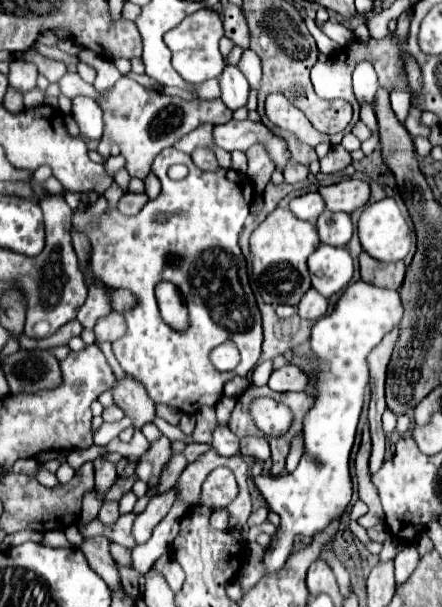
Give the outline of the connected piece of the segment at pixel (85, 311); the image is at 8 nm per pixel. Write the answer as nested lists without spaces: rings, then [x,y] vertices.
[[[89,285],[89,295],[87,295],[85,303],[79,308],[77,319],[81,321],[83,327],[93,329],[95,321],[99,317],[107,315],[107,309],[109,309],[107,293],[99,285]]]

